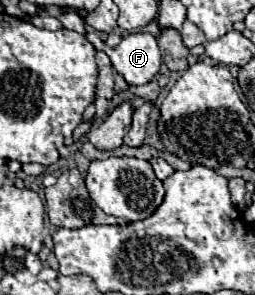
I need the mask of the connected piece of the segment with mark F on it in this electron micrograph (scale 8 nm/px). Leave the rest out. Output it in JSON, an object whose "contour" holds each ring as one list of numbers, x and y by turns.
{"contour":[[131,32,121,40,119,46,105,46,103,52,109,56,113,68,131,86,151,82,161,66,157,36,149,32]]}

